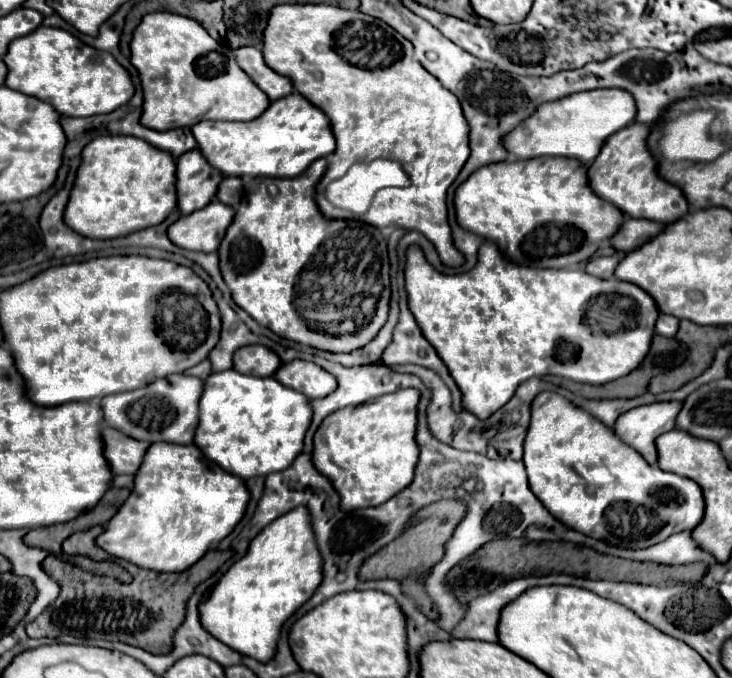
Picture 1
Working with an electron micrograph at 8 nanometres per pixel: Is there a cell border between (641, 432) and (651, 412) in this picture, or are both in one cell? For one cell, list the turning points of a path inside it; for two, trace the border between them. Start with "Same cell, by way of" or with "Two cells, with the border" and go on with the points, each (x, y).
Same cell, by way of (649, 423)

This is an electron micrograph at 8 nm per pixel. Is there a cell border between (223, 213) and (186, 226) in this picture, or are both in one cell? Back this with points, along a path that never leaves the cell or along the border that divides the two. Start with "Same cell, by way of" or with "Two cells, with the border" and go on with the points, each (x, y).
Same cell, by way of (194, 220)

